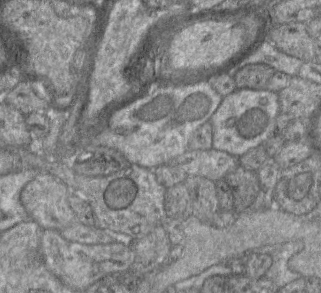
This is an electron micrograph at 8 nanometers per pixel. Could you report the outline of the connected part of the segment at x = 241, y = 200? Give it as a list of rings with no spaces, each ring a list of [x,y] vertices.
[[[238,166],[224,178],[229,185],[234,201],[234,212],[240,214],[255,201],[260,184],[257,171]]]

